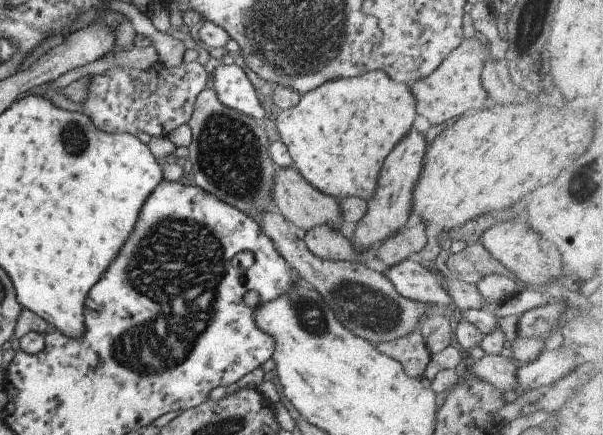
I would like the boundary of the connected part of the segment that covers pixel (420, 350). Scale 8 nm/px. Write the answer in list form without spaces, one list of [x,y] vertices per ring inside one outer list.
[[[418,329],[393,341],[379,341],[375,348],[382,354],[399,362],[405,375],[421,378],[430,360],[425,342]]]

